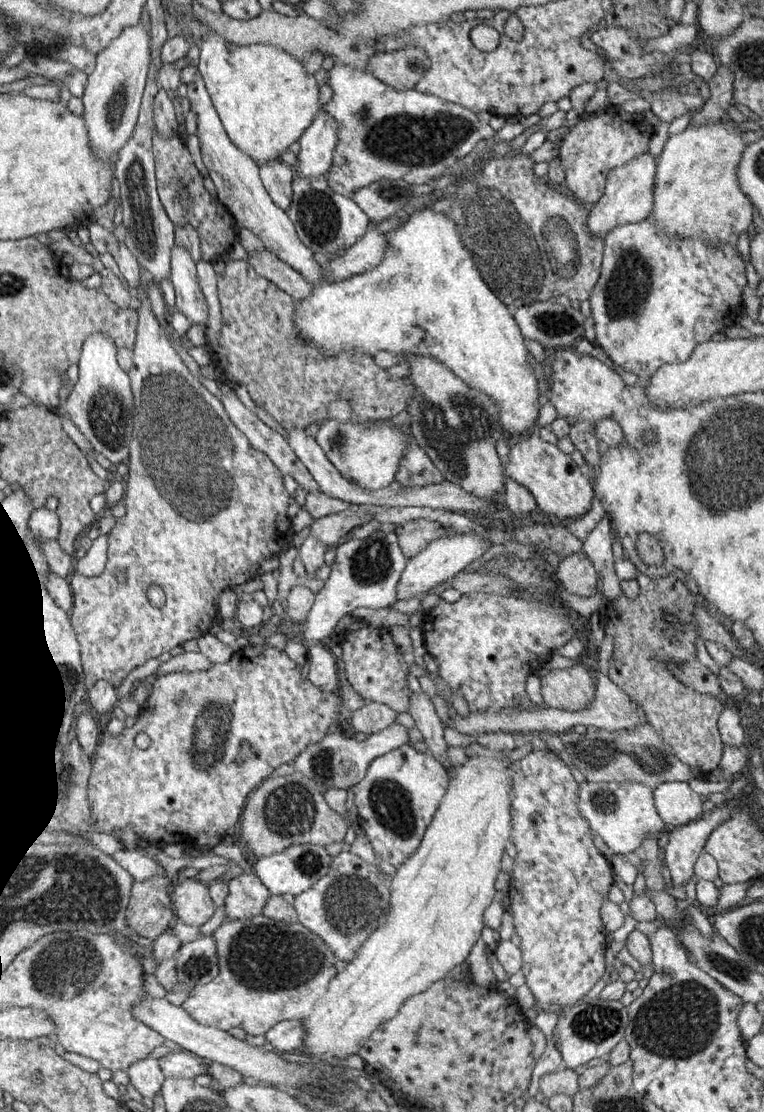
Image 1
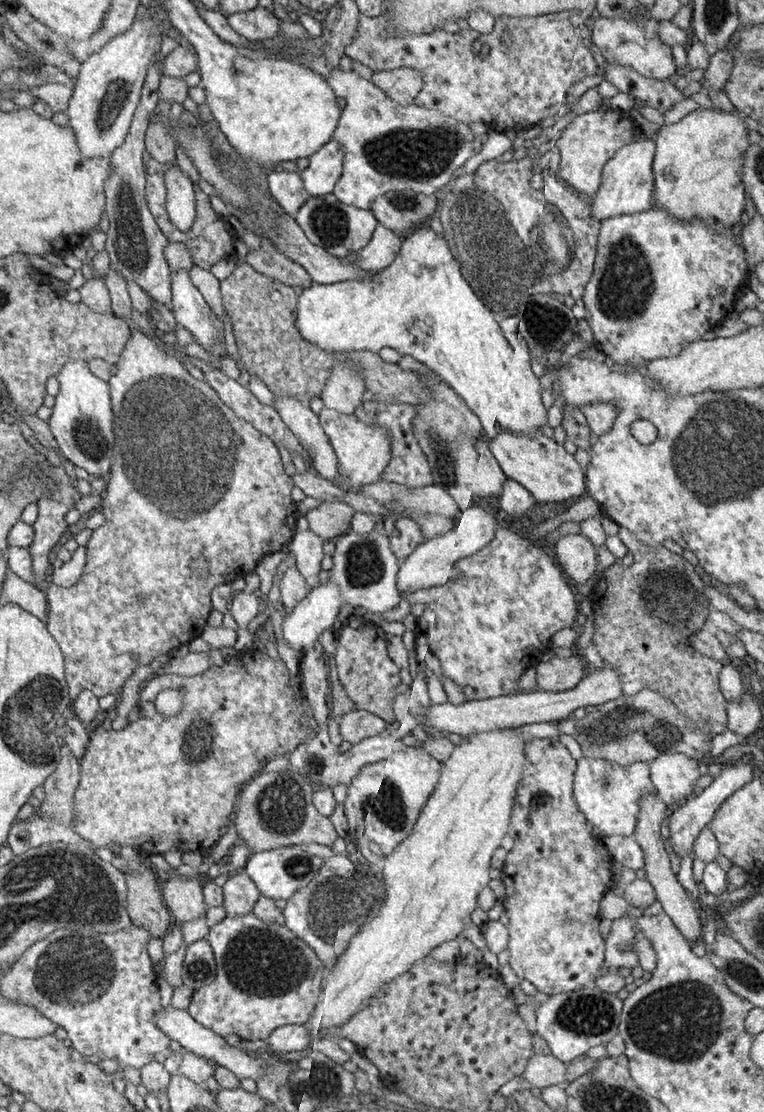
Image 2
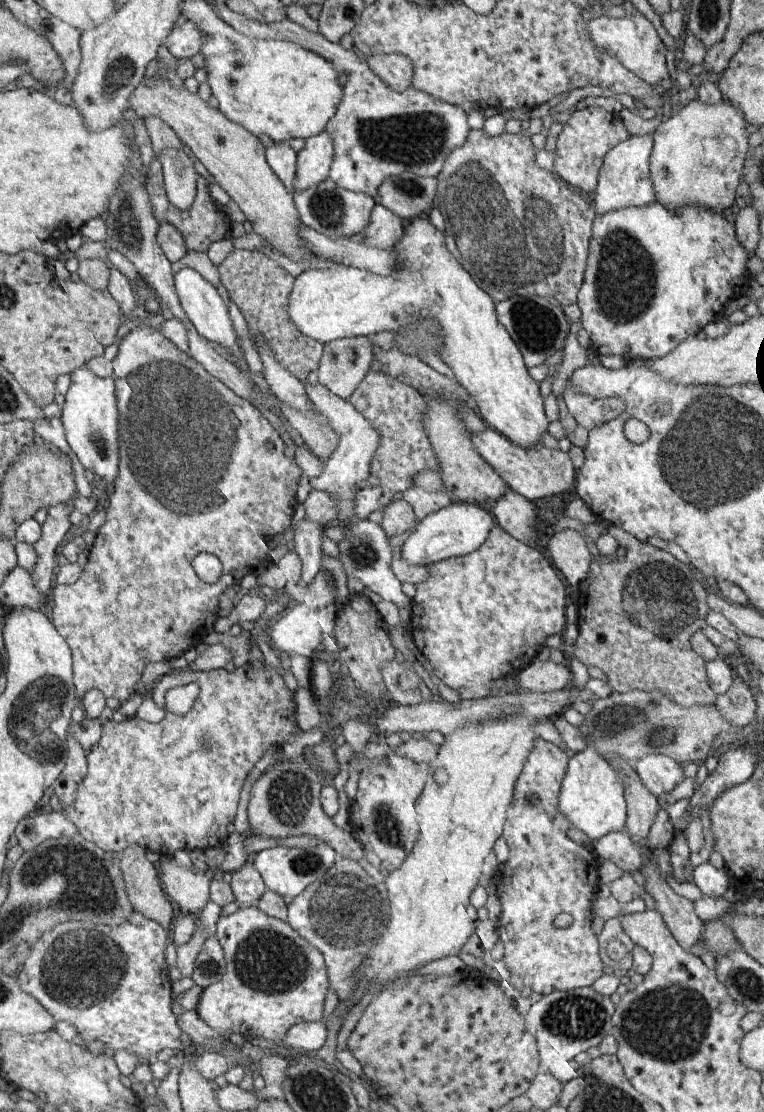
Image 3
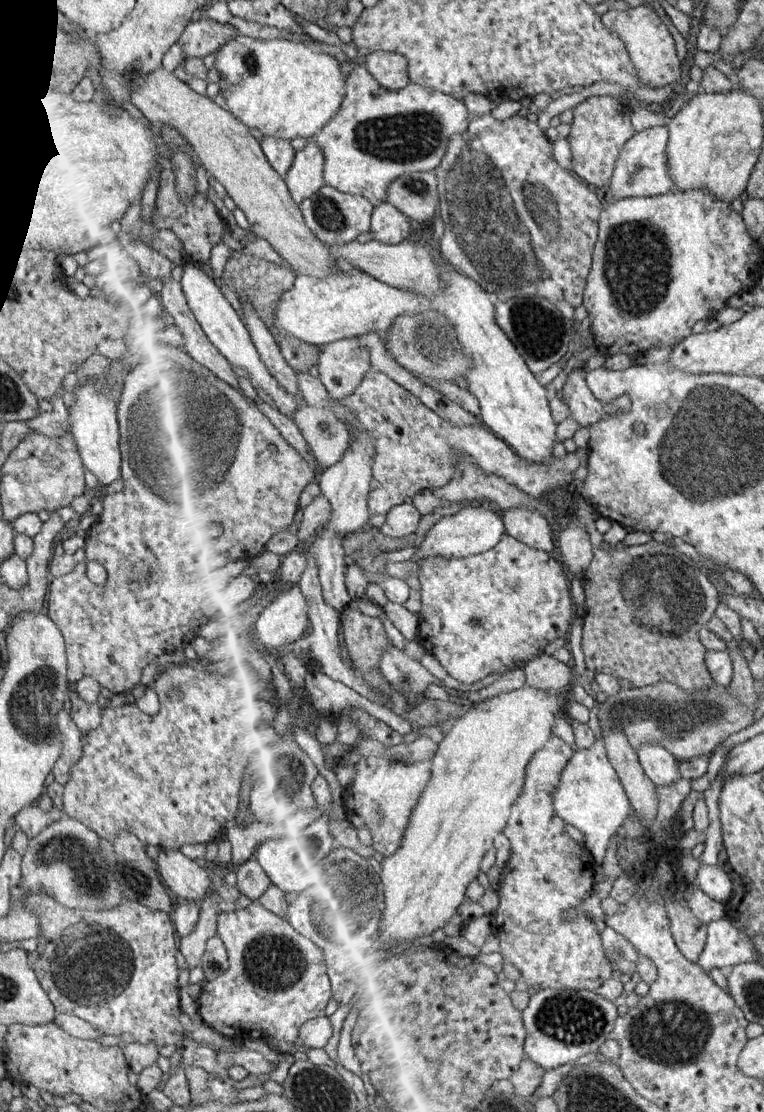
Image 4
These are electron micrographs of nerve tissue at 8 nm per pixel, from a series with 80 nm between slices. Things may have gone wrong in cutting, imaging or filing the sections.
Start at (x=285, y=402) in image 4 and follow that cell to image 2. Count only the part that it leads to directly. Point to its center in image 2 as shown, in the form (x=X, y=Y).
(x=190, y=309)

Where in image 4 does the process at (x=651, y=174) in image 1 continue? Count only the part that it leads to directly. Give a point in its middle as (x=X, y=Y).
(x=642, y=171)

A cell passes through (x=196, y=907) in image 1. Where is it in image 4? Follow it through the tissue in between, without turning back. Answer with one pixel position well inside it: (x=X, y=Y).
(x=186, y=880)

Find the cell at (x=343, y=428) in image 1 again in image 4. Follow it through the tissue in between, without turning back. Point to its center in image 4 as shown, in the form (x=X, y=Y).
(x=347, y=485)

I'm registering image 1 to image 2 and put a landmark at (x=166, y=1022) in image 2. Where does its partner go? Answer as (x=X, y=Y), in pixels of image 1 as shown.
(x=161, y=1019)

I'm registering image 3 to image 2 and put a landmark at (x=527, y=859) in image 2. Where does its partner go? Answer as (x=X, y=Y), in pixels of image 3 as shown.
(x=519, y=861)

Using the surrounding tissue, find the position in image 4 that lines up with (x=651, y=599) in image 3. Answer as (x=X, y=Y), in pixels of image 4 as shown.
(x=656, y=595)

